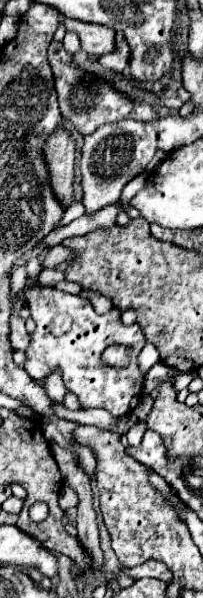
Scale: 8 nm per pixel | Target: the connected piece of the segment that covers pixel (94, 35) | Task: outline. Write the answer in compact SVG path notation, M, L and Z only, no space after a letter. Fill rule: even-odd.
M66 18L64 26L66 26L66 30L72 30L80 36L82 48L88 54L102 56L106 52L112 52L112 48L114 48L114 30L108 28L108 26L88 24L88 22L72 20L72 18Z

